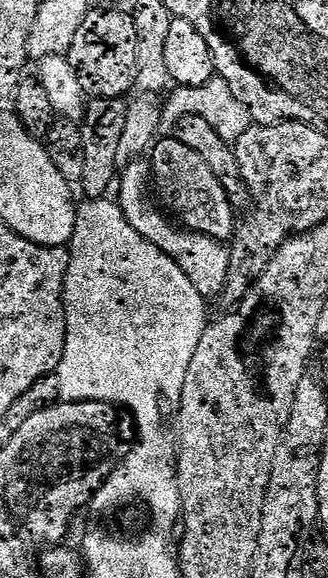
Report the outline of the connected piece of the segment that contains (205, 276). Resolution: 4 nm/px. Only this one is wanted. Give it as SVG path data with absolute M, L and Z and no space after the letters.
M144 158L134 159L123 168L119 175L119 187L120 183L119 202L127 221L131 221L134 229L144 239L151 241L151 245L163 249L163 253L167 253L167 257L171 257L171 261L175 261L175 265L179 265L179 269L183 269L183 273L187 273L191 285L195 285L195 289L199 289L203 298L213 301L216 295L220 296L224 292L225 286L229 284L230 248L222 240L212 239L210 235L188 230L181 225L176 227L172 223L174 220L162 210L151 190L151 167Z

